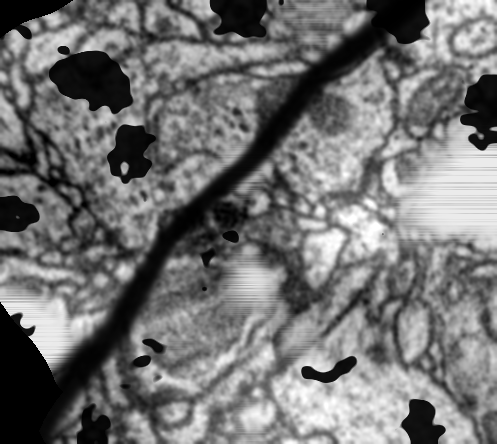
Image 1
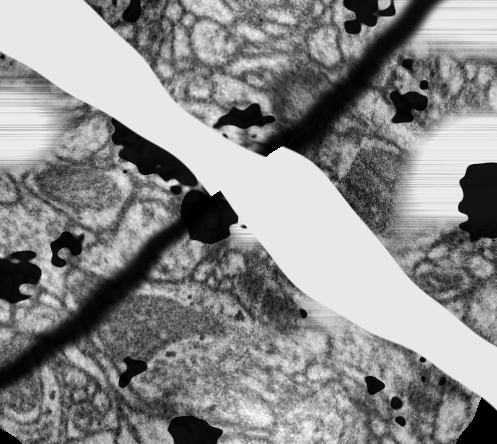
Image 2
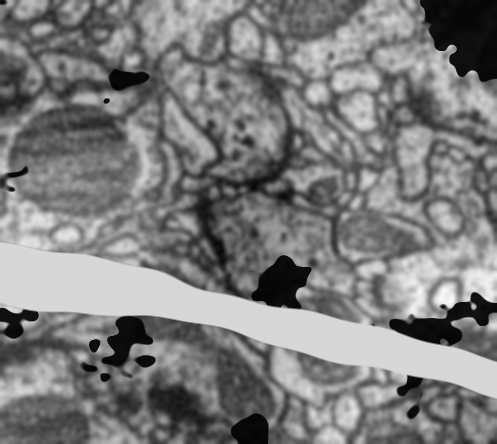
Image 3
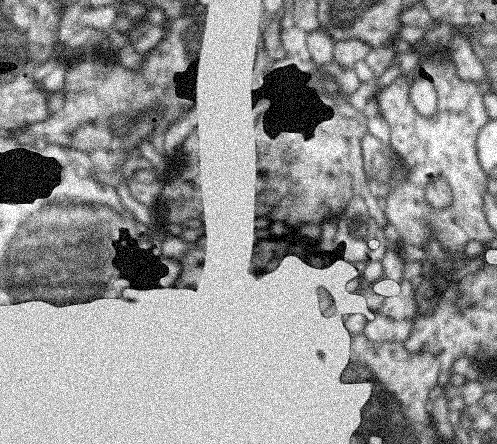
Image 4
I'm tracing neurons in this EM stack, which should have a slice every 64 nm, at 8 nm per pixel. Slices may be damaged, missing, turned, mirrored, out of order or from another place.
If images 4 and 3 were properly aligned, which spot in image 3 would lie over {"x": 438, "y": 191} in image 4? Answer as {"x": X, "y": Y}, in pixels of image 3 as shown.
{"x": 444, "y": 212}

